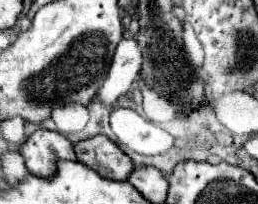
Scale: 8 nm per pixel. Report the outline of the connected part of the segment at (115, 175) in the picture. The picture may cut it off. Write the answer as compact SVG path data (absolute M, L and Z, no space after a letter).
M95 135L75 143L75 153L81 163L99 171L107 179L115 179L115 181L129 179L131 171L135 169L131 157L123 153L121 147L109 141L105 135Z

